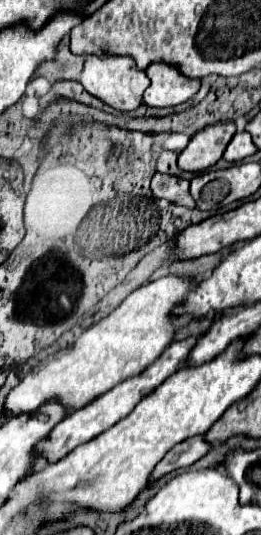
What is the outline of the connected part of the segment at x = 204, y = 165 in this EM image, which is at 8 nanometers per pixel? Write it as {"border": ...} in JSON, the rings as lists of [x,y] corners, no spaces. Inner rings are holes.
{"border":[[[232,121],[200,129],[190,139],[188,147],[178,155],[178,167],[184,171],[206,171],[224,155],[234,133],[236,125]]]}

